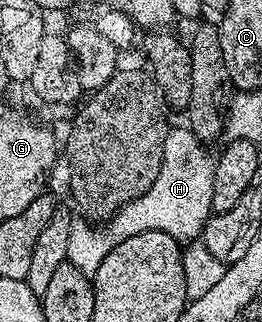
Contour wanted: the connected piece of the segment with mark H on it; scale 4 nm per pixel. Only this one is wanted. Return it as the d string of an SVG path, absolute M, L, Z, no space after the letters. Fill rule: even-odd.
M172 128L163 144L163 162L153 187L145 191L136 201L123 205L102 227L86 219L75 219L69 231L69 251L67 260L77 271L94 278L101 259L125 239L141 235L141 231L165 231L173 239L186 243L200 236L207 220L213 215L213 175L215 161L206 153L204 146L194 140L190 128Z

